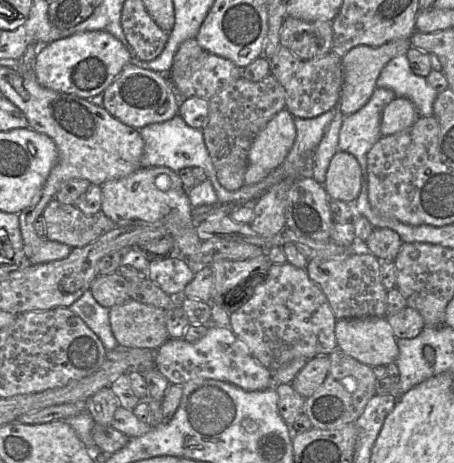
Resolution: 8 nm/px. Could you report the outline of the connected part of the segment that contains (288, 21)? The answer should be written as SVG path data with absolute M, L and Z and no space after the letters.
M286 16L280 30L280 45L302 60L331 51L333 30L329 21L304 21Z

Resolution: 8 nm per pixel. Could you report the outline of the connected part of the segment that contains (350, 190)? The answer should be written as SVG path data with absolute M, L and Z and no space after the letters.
M338 150L329 164L323 186L330 199L353 204L362 186L362 170L357 159Z

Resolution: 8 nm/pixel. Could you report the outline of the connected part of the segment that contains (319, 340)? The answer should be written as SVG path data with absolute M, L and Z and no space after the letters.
M288 262L271 264L263 283L255 288L252 297L240 308L230 313L230 329L243 340L254 358L270 371L274 371L291 360L304 357L312 359L318 355L329 355L337 346L336 317L321 288L310 279L305 268Z

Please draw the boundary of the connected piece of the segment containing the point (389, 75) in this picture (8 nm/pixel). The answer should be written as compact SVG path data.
M405 53L397 55L383 67L376 86L392 90L396 97L409 99L420 116L433 116L433 104L438 93L425 77L412 72Z

